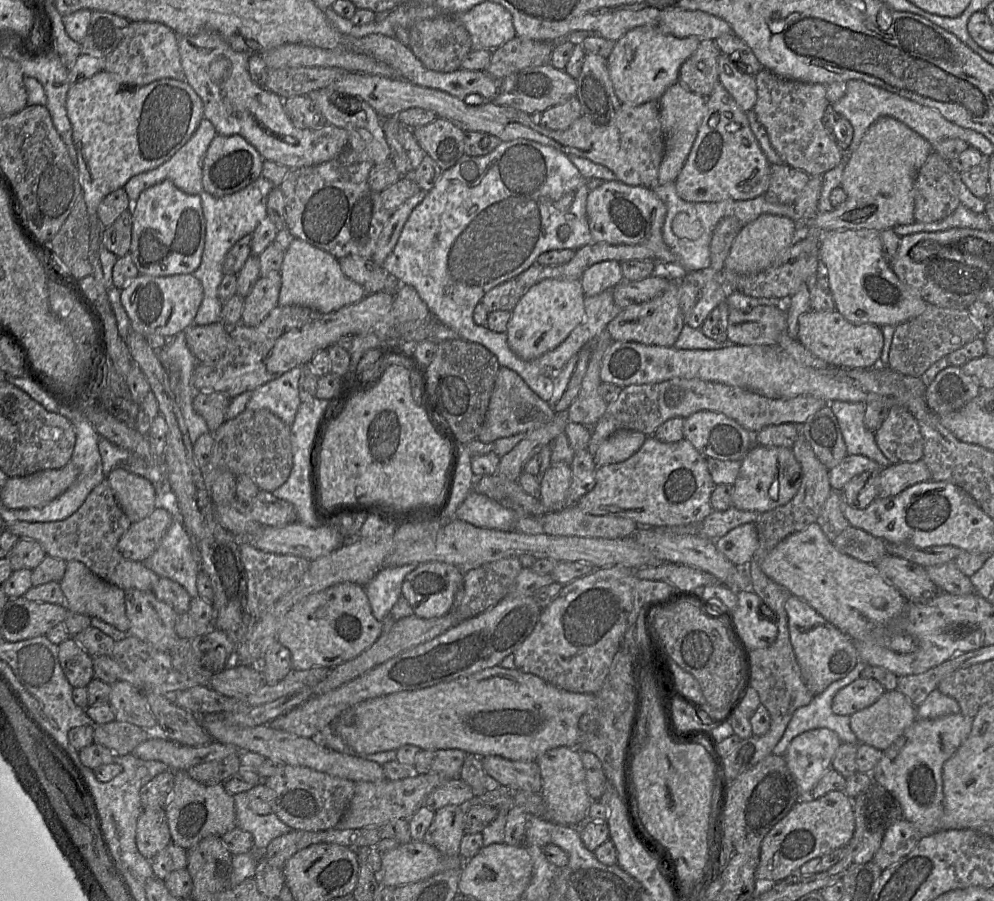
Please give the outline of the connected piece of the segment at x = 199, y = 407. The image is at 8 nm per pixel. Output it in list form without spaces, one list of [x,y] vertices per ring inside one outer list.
[[[196,391],[193,408],[205,419],[210,433],[213,434],[225,422],[225,414],[230,401],[231,397],[221,392]]]

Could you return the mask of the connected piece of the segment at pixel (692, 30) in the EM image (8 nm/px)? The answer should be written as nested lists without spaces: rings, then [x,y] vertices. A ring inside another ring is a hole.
[[[682,8],[665,9],[656,27],[678,38],[696,37],[700,40],[716,40],[733,32],[729,23],[719,17]]]

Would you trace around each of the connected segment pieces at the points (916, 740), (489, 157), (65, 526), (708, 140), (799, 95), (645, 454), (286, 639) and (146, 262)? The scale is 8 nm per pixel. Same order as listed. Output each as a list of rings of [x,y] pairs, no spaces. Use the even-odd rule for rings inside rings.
[[[961,713],[935,719],[917,718],[905,732],[886,750],[870,773],[872,779],[889,790],[899,801],[902,816],[922,834],[939,829],[943,813],[942,768],[968,737],[973,718]]]
[[[526,139],[501,142],[484,156],[464,154],[451,168],[442,172],[434,187],[409,215],[392,252],[382,268],[401,284],[413,287],[441,324],[455,331],[460,339],[484,346],[496,358],[500,367],[516,372],[527,386],[543,401],[552,396],[554,379],[566,362],[583,347],[590,345],[621,312],[613,299],[612,290],[596,296],[584,296],[584,317],[569,336],[555,349],[534,360],[517,357],[508,345],[506,333],[497,333],[474,322],[474,309],[494,287],[515,279],[536,263],[537,258],[552,250],[578,250],[597,243],[590,232],[586,201],[591,189],[604,181],[617,181],[607,167],[588,159],[567,156],[553,147]]]
[[[104,479],[90,492],[81,507],[68,518],[52,522],[5,523],[5,529],[19,538],[37,541],[48,556],[67,562],[82,562],[99,578],[124,591],[152,591],[160,577],[147,568],[144,562],[123,558],[117,549],[119,539],[130,525],[129,518],[118,505],[109,483]]]
[[[719,81],[707,99],[707,111],[699,127],[697,136],[675,180],[678,196],[687,202],[720,202],[723,200],[751,200],[764,195],[770,184],[771,164],[761,150],[745,111],[735,102]]]
[[[763,68],[755,76],[757,101],[753,108],[765,127],[770,143],[783,164],[811,176],[821,176],[836,167],[843,158],[841,150],[823,125],[822,118],[829,105],[827,85],[785,79]]]
[[[649,435],[642,447],[627,460],[597,467],[594,488],[574,504],[585,513],[629,518],[642,527],[681,526],[700,523],[712,513],[710,496],[715,486],[706,458],[689,441],[683,438],[677,442],[665,443]]]
[[[344,582],[310,594],[286,614],[278,641],[291,654],[292,670],[334,668],[372,646],[382,635],[382,622],[371,612],[365,587]]]
[[[164,180],[143,190],[130,209],[130,254],[139,274],[193,274],[201,263],[205,245],[205,218],[200,196],[188,194],[171,181]]]

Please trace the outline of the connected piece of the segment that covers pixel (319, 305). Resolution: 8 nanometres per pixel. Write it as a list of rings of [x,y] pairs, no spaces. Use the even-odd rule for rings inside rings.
[[[297,238],[285,250],[279,273],[281,276],[279,306],[299,305],[327,314],[355,304],[367,295],[362,286],[344,275],[338,259]]]

